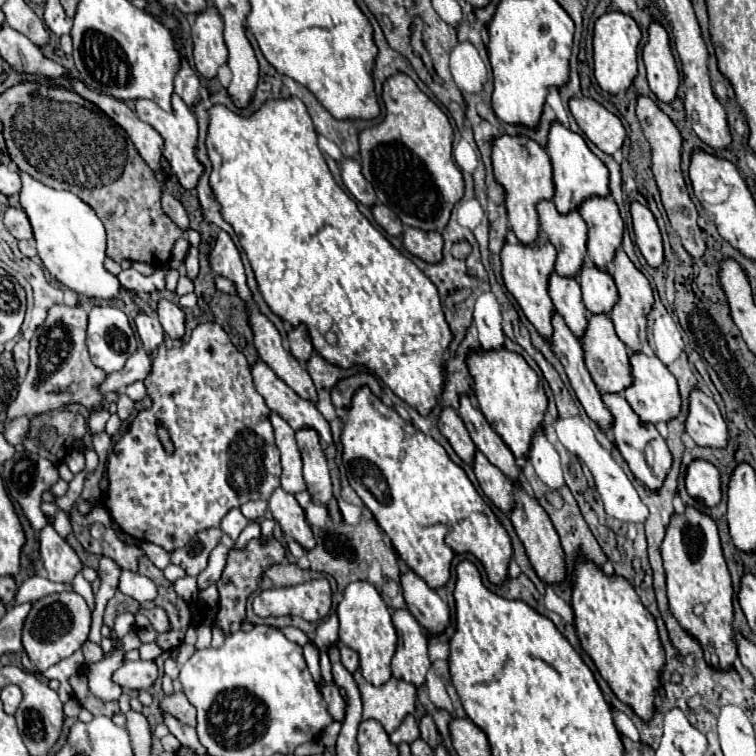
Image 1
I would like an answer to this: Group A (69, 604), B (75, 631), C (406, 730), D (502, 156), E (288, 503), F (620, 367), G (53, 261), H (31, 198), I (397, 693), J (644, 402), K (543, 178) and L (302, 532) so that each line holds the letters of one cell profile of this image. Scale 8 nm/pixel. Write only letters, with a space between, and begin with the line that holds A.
A B
C
D K
E L
F
G H
I
J

